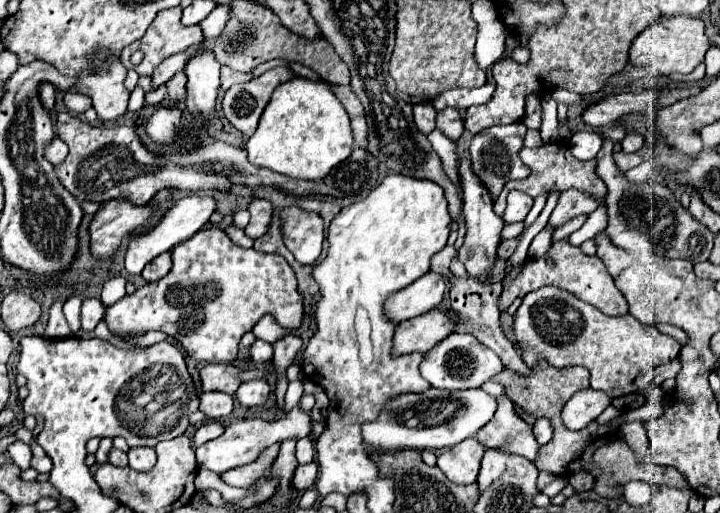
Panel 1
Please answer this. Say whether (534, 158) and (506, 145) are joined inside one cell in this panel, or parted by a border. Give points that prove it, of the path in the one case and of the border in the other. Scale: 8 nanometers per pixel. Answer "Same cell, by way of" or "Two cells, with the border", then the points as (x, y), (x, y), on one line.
Two cells, with the border (524, 148), (522, 148), (521, 152), (519, 153), (521, 161), (524, 161), (524, 163)

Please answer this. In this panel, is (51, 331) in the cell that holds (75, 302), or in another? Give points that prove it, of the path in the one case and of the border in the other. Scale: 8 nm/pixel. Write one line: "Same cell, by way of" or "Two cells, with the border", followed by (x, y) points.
Two cells, with the border (64, 301), (62, 310), (63, 315), (65, 316), (67, 323), (69, 324), (71, 336)

